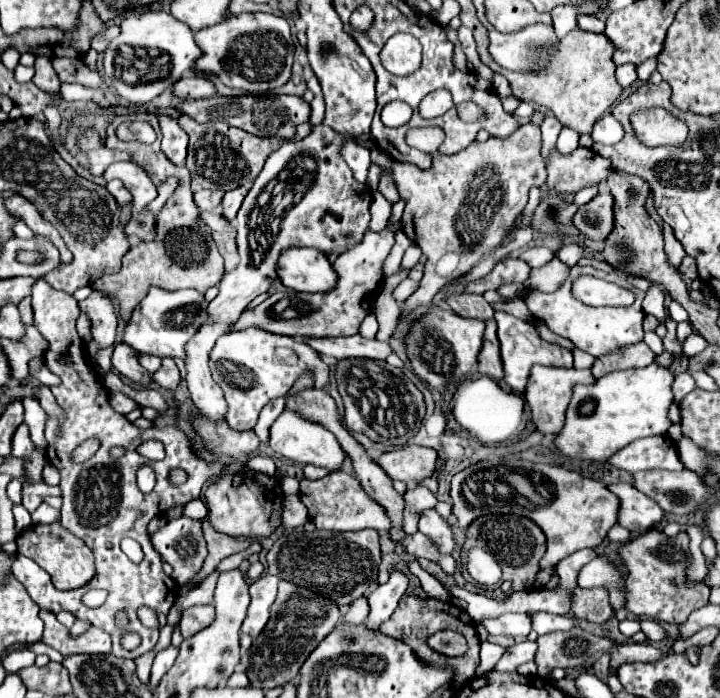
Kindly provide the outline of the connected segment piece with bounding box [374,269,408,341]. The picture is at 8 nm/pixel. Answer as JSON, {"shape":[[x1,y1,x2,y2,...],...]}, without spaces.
{"shape":[[400,269,396,271,394,275,386,277,380,285,380,291,378,291,378,297,374,301,374,315,380,323,380,329,376,333,376,339,380,341,388,341,398,325,398,317,400,317,400,305,394,301,392,297,392,291,396,289,396,285,408,277,408,271,406,269]]}

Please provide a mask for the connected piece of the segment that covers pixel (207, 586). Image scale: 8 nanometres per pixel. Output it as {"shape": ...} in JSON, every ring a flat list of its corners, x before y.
{"shape":[[212,573,212,575,208,575,208,577,200,583,198,589,192,589,186,597,178,597,178,599,176,599,176,605,174,605,174,607,170,609,170,613,168,613,168,623,174,625,174,623,180,619,180,611,186,609,186,607,208,605,208,603,212,603,216,579,218,579,218,573]]}

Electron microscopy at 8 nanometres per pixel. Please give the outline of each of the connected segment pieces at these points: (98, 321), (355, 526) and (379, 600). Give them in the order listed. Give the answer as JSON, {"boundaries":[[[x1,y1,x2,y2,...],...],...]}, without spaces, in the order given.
{"boundaries":[[[94,291,88,299,80,301,80,309,90,315,92,321,92,341,86,343,86,357,94,355,116,343,116,313,108,295]],[[344,471,328,473,326,477,318,481,302,479,300,481,300,499,306,505,310,519,316,523,318,529,330,529,330,531,358,531,358,529,384,529,390,531,390,517,386,517,386,511,372,501,366,491,362,489,360,481,352,475,346,475]],[[392,571,388,583,380,585,376,591,372,591,368,595,368,603,370,603,370,609,372,609,370,615,368,615,368,621,366,621,368,629,376,629,380,623,390,619,400,597,406,593,408,581,410,579,404,571]]]}

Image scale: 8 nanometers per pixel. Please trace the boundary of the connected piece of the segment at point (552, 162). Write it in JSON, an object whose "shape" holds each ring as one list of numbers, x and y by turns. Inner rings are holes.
{"shape":[[578,147,576,151,562,155,556,149,550,153,546,185,558,193,576,193,588,185,600,185,612,173,612,161]]}

